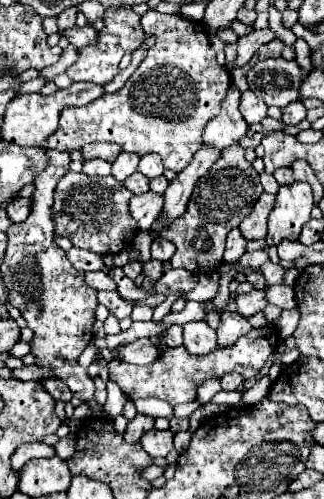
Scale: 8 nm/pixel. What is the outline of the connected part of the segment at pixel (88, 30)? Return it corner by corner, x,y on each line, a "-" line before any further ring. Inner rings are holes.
84,26
84,28
70,28
70,30
60,30
58,34
66,34
70,44
82,48
82,46
88,46
88,44
96,44
98,40
98,32
92,28
92,26

